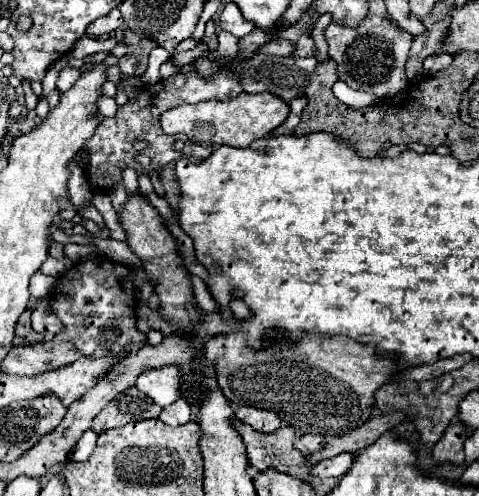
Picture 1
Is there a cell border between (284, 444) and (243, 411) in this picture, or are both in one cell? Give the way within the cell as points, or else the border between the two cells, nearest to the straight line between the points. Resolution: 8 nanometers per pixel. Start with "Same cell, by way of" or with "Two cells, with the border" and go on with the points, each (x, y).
Two cells, with the border (233, 417), (236, 417), (237, 421), (242, 422), (242, 424), (251, 426), (257, 433), (273, 434), (281, 427)

